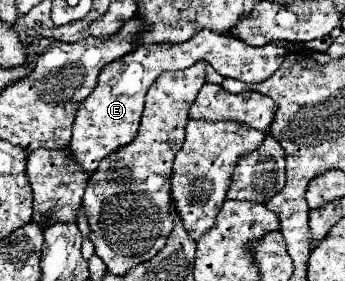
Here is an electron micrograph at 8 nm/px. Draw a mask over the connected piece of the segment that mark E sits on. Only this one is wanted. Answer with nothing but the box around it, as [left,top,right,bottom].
[71,29,291,173]

